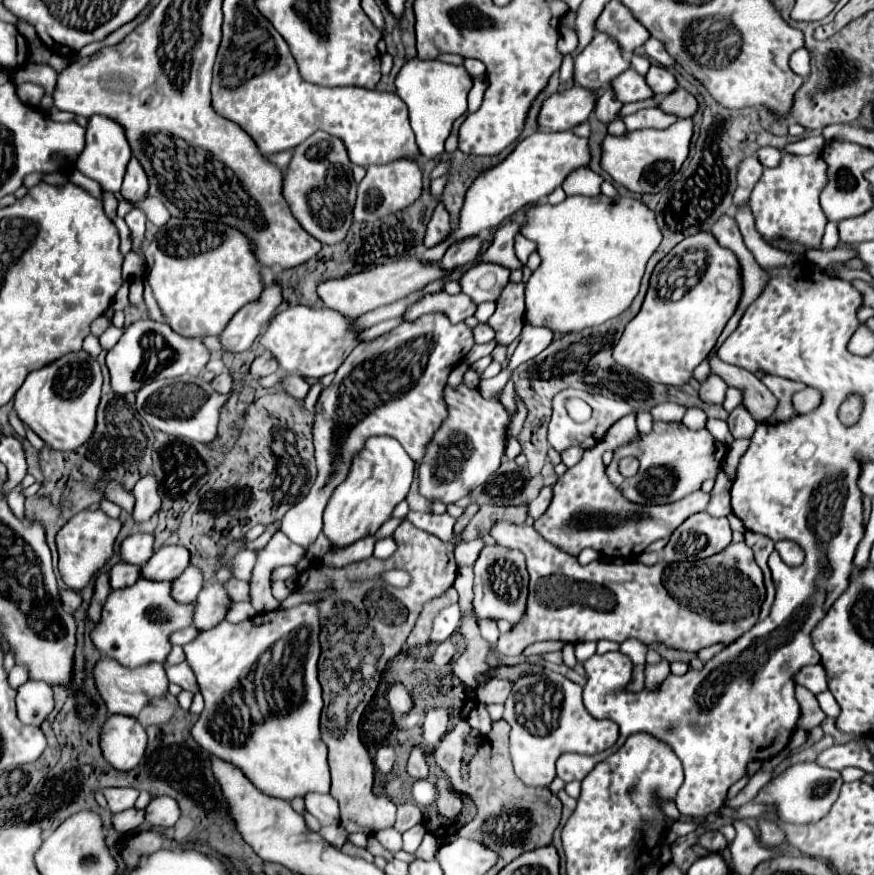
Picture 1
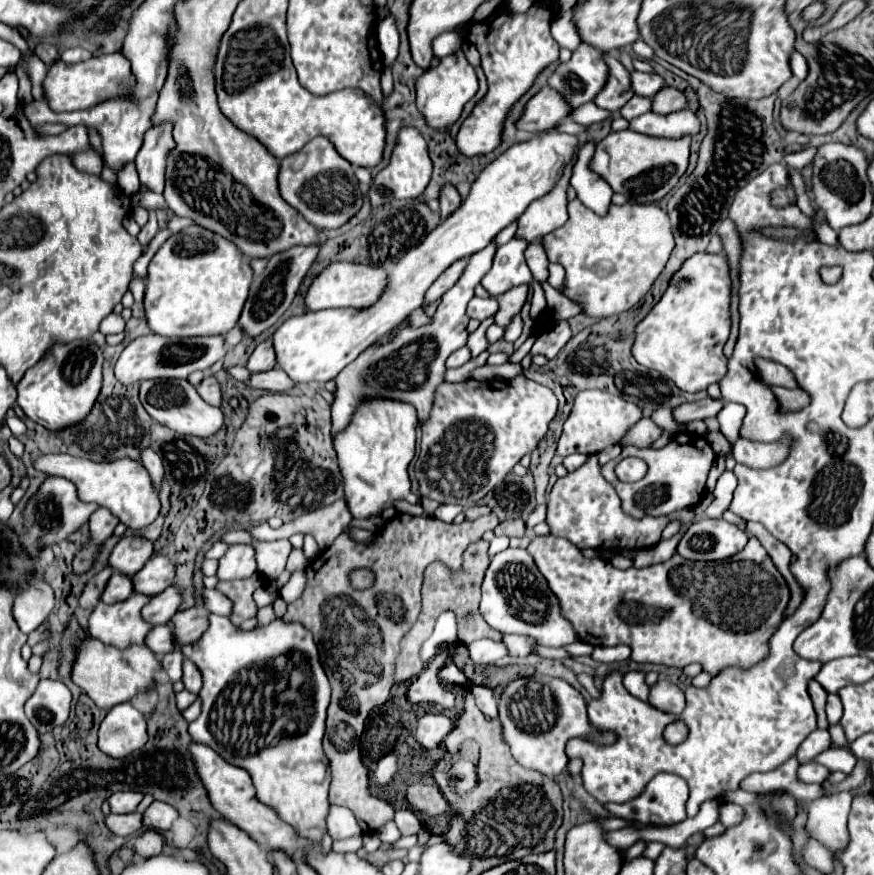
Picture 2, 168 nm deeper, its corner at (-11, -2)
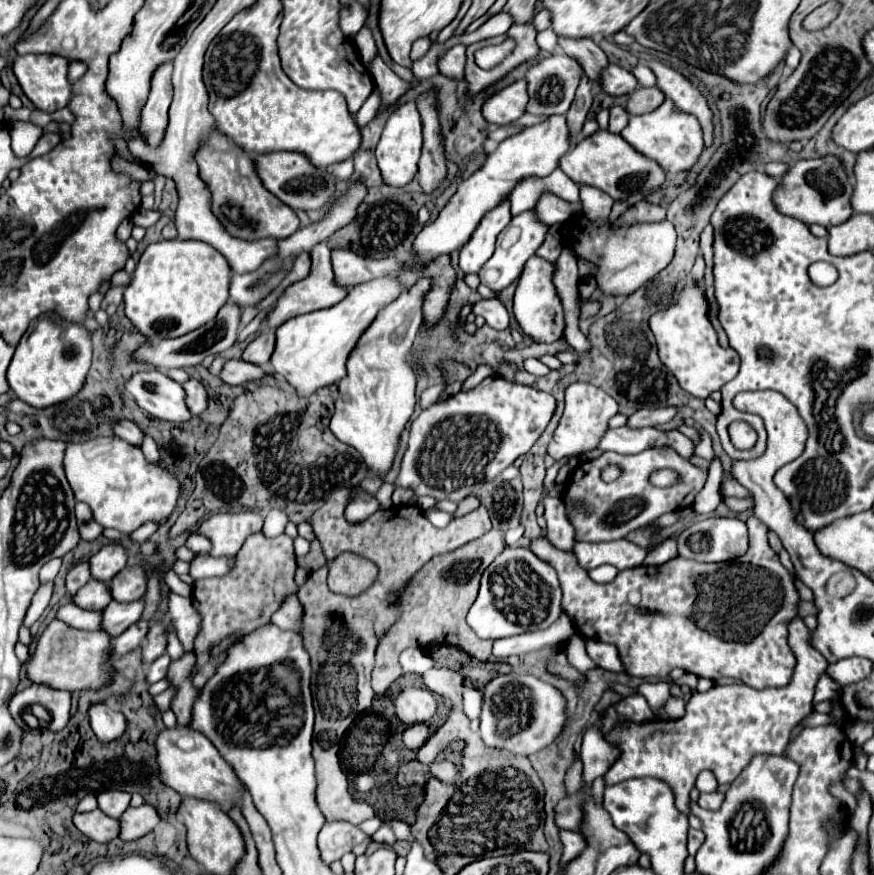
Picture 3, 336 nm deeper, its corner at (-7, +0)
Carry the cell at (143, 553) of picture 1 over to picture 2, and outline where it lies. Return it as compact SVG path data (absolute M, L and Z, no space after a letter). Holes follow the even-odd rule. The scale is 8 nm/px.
M128 535L122 537L116 547L112 549L110 557L108 557L108 565L110 569L124 573L124 575L134 575L154 553L152 541L144 539L144 537L136 537L136 535Z

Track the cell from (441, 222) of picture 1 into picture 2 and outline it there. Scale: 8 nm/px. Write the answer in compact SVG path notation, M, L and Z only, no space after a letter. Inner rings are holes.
M444 185L440 189L440 213L442 213L442 219L446 219L454 209L458 209L458 203L462 203L462 197L460 193L456 191L454 185Z

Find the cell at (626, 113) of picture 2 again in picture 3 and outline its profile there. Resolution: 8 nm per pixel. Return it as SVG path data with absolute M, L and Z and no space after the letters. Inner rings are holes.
M622 105L610 107L610 125L608 125L608 131L620 133L626 127L628 119L630 119L630 115L628 115L628 111Z

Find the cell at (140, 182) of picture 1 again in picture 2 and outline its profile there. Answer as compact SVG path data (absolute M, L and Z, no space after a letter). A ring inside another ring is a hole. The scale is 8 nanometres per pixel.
M158 123L152 125L144 135L144 145L136 155L136 169L140 175L140 181L154 193L164 191L164 171L166 171L166 159L170 151L174 149L174 137L172 137L172 123Z

